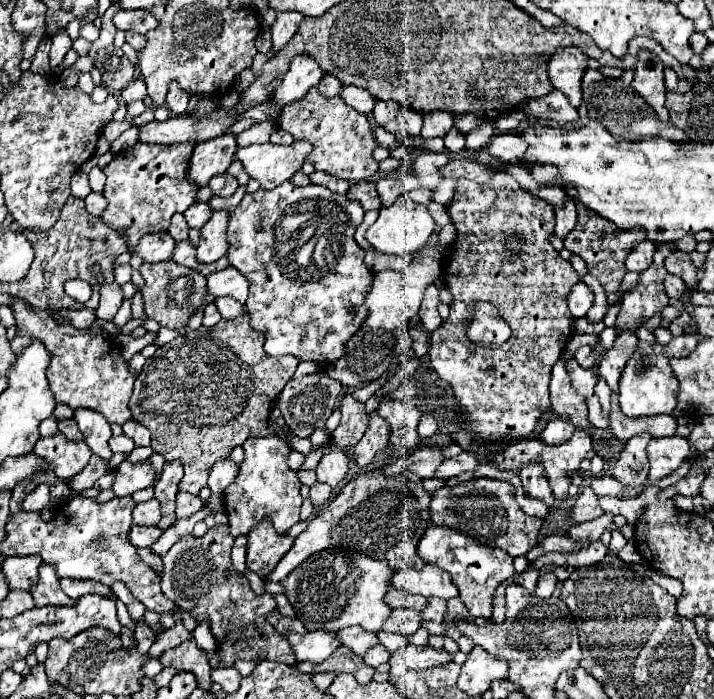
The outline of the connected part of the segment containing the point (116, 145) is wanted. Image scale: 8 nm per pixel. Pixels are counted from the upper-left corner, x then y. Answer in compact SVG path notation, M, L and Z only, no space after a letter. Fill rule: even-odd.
M136 126L130 127L111 143L111 150L118 154L120 151L134 146L139 141L138 135L138 128Z

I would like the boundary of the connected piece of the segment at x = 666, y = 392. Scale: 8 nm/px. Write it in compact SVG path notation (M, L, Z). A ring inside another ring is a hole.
M678 335L674 337L668 345L660 343L648 343L648 341L638 341L636 351L628 359L622 379L620 379L620 409L628 417L646 417L646 415L658 415L658 413L672 413L676 407L676 385L678 381L674 379L674 373L670 369L670 359L672 357L686 357L690 355L698 345L696 335Z

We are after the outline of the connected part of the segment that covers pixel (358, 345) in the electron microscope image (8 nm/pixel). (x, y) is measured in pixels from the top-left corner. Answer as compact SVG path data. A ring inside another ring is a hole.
M420 257L410 259L410 265L404 271L380 271L374 275L374 285L366 295L366 305L370 315L362 331L350 339L346 345L346 355L326 367L326 375L340 381L342 387L360 387L378 379L390 363L408 351L408 321L418 313L424 299L424 291L432 281L438 279L438 259Z

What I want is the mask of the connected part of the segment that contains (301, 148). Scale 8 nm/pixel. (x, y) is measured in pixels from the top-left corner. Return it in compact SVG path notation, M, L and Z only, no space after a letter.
M294 141L292 145L250 145L236 151L236 159L244 163L244 171L258 179L264 189L274 189L284 181L290 181L292 175L304 165L306 157L312 151L312 143Z

